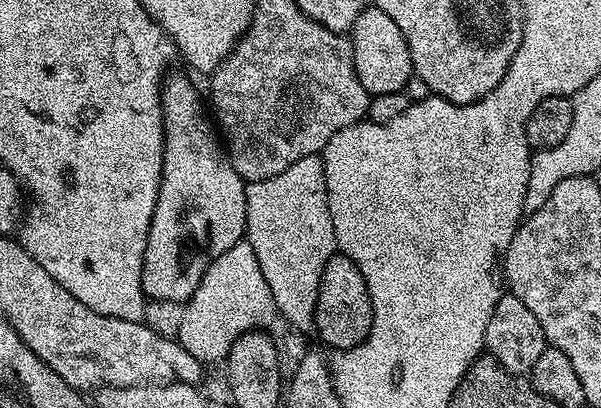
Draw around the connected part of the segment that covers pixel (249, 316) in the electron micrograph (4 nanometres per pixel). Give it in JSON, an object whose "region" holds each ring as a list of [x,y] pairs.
{"region":[[[243,239],[224,251],[204,271],[204,279],[196,287],[189,301],[185,302],[182,318],[178,321],[176,340],[184,350],[203,363],[221,362],[232,351],[232,343],[240,335],[253,333],[275,320],[276,310],[272,287],[260,271],[256,251]]]}

